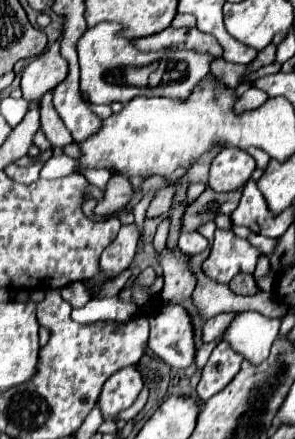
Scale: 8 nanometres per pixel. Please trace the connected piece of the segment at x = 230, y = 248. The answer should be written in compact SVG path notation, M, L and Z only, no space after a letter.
M218 228L210 246L210 256L204 260L202 270L216 282L228 284L240 272L254 272L258 256L260 250L248 240L238 238L230 230Z

